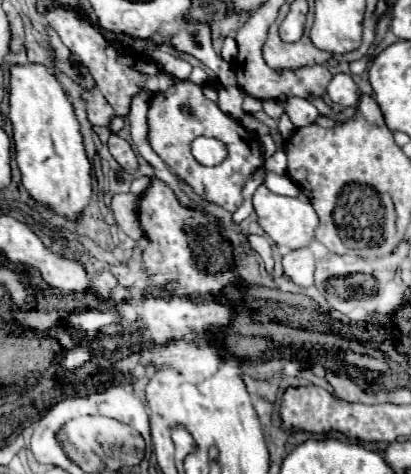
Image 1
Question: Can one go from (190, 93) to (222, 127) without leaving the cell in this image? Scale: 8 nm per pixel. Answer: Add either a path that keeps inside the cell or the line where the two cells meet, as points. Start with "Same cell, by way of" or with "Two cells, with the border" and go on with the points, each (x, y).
Same cell, by way of (202, 114)

